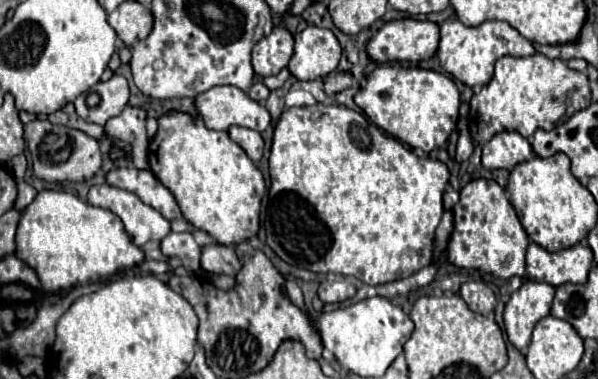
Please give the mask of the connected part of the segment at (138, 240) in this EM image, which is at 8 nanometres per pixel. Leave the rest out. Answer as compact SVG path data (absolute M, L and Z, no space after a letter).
M111 184L91 186L89 204L115 212L137 246L143 246L149 240L163 240L171 232L171 222L129 190L115 188Z

